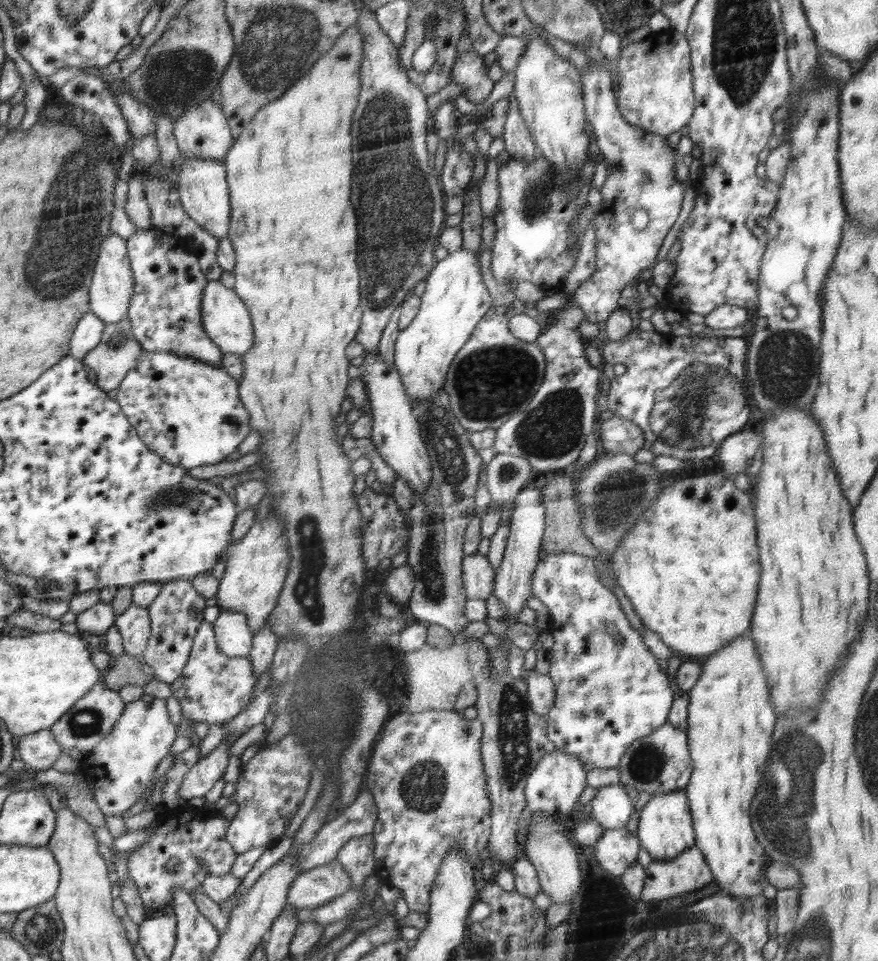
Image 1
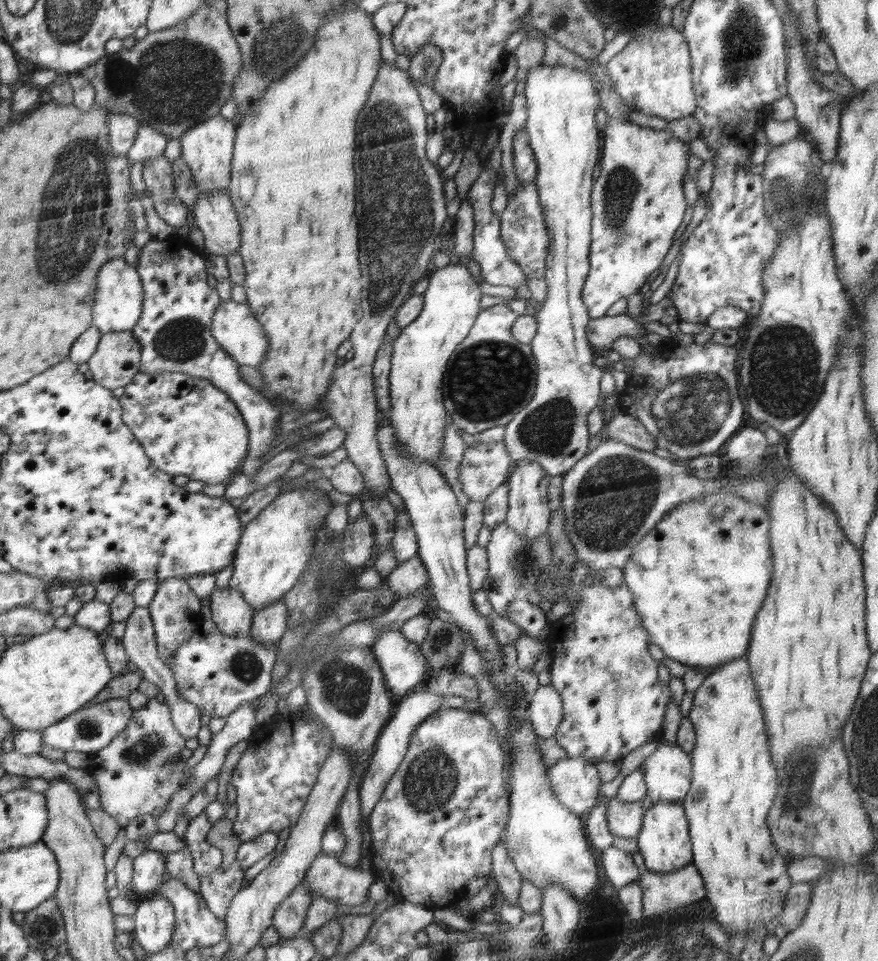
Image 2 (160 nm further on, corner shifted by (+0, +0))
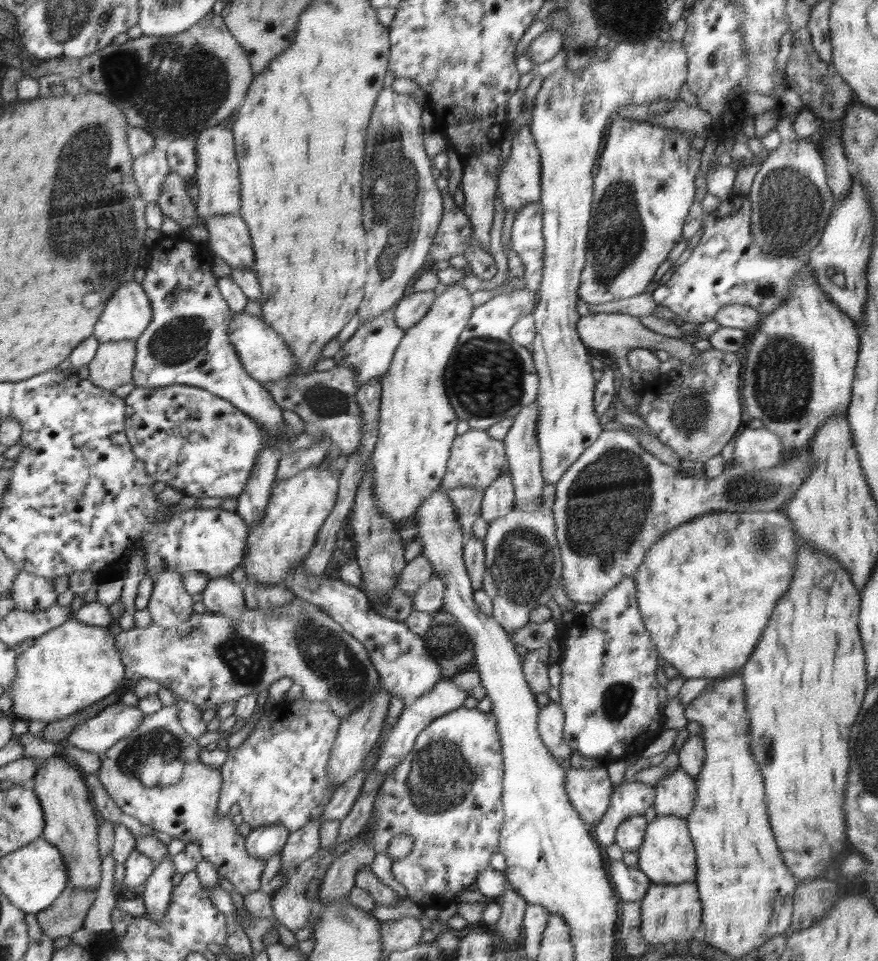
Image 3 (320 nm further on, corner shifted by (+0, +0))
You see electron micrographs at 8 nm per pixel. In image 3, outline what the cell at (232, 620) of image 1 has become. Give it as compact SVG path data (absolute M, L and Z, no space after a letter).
M231 577L209 579L202 592L202 603L206 611L224 615L228 620L240 618L247 609L242 584L235 584Z

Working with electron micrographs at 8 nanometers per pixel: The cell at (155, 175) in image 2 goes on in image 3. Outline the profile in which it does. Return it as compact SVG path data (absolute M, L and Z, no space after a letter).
M168 172L156 203L163 214L176 222L181 230L197 224L196 205L190 200L186 183L180 175Z

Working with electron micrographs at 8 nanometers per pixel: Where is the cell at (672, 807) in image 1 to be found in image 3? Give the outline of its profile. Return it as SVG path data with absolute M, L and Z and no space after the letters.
M657 816L648 823L640 845L636 868L656 884L684 884L696 880L696 849L689 835L687 819L677 816Z

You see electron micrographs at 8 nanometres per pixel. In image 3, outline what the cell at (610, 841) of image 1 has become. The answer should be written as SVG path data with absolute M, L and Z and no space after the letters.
M610 861L610 876L618 896L625 902L639 902L647 893L651 880L638 868L628 867L624 861Z

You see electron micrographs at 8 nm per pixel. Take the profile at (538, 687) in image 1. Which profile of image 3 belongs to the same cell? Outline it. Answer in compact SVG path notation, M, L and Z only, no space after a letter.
M558 702L548 703L539 709L538 734L546 748L559 760L567 760L573 750L564 742L565 716Z

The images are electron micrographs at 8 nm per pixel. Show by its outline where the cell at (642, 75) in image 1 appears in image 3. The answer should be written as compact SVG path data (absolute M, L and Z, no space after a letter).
M650 36L649 38L634 42L634 44L616 44L613 51L609 53L609 57L606 60L594 60L584 70L568 70L567 67L563 67L555 70L548 75L541 84L540 90L538 91L537 97L535 98L534 110L532 110L532 124L529 125L530 132L532 132L532 138L538 148L540 154L540 188L541 204L543 210L543 225L542 232L545 243L545 254L544 254L544 266L543 275L541 276L541 283L539 284L538 301L536 308L531 312L535 320L535 337L530 346L531 355L533 356L533 363L538 373L538 391L536 402L538 403L538 420L537 420L537 439L538 446L541 452L541 475L545 479L547 484L556 484L561 476L578 460L578 457L588 448L597 438L598 435L603 431L603 427L600 424L599 416L595 411L595 404L593 401L594 391L596 388L597 381L592 377L592 371L594 368L590 365L589 360L594 353L585 345L577 333L576 327L577 322L581 315L576 311L576 301L579 299L578 287L580 284L580 277L582 269L586 262L586 242L588 242L588 231L589 231L589 220L591 217L591 204L593 201L593 177L592 168L595 167L599 160L600 144L602 144L602 136L604 136L604 128L608 124L608 119L615 117L616 112L622 108L622 106L628 105L642 105L648 101L654 102L660 99L679 99L678 90L687 81L687 66L689 65L689 58L687 57L685 46L679 41L661 41L656 36Z

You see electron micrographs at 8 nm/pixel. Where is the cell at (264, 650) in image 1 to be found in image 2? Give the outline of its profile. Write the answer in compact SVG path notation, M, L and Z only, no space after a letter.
M284 600L254 612L251 634L260 646L276 646L288 628L288 610Z

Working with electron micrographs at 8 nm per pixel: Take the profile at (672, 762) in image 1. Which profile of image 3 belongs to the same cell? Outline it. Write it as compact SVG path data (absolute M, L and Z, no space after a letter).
M680 766L664 777L655 788L653 802L657 816L677 816L686 819L695 805L696 781Z

